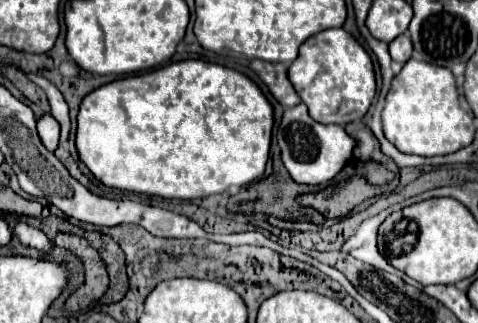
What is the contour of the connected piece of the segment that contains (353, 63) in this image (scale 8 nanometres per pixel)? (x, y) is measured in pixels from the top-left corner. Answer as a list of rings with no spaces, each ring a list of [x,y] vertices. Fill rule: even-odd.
[[[326,29],[324,33],[310,37],[300,47],[300,57],[288,67],[288,79],[306,103],[310,117],[320,123],[346,125],[362,119],[376,93],[372,59],[344,29]]]

